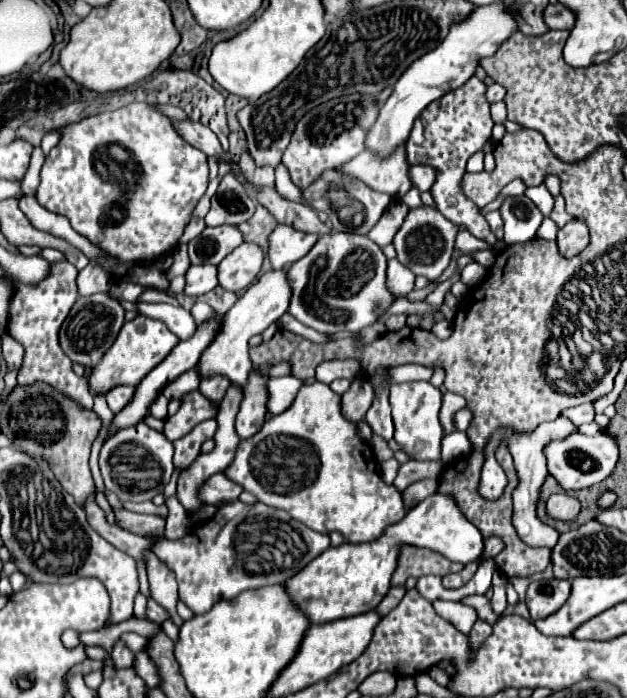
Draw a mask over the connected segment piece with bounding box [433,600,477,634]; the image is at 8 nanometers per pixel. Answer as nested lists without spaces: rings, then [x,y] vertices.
[[[435,600],[433,608],[437,610],[437,614],[441,618],[445,618],[447,622],[453,622],[453,626],[463,632],[469,634],[471,626],[477,620],[477,612],[471,606],[465,606],[461,602],[443,602],[443,600]]]

